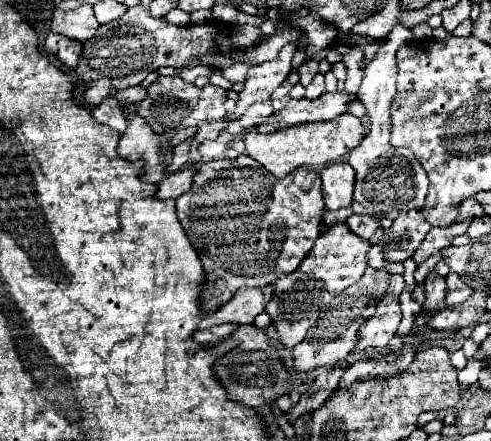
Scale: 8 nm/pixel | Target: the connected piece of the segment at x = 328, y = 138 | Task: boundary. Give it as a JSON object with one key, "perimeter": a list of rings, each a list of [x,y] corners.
{"perimeter":[[[344,113],[332,121],[302,123],[302,125],[280,129],[268,135],[250,131],[244,135],[244,143],[246,143],[246,153],[252,159],[264,165],[276,179],[284,179],[292,169],[298,169],[298,167],[318,169],[318,167],[324,167],[326,163],[342,159],[344,155],[348,155],[354,147],[362,143],[364,135],[366,135],[366,129],[362,121],[350,113]]]}

